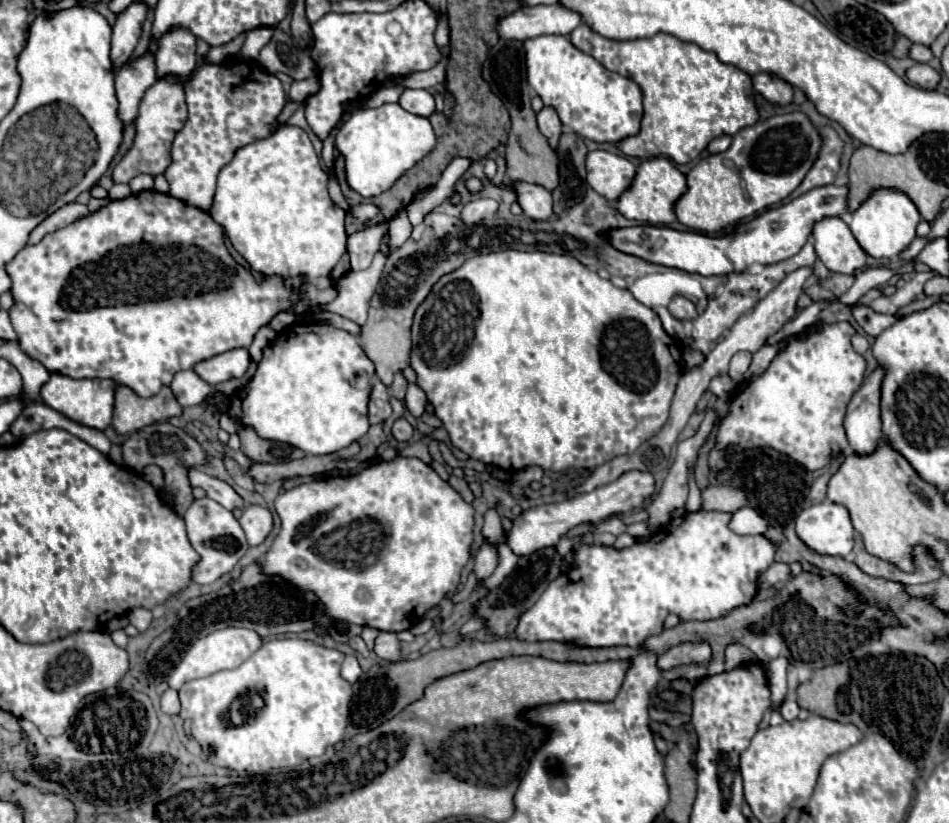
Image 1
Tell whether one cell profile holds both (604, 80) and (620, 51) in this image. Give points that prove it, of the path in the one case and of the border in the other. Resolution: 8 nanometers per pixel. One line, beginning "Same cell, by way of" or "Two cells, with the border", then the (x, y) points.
Two cells, with the border (569, 37), (571, 43), (577, 49), (594, 57), (605, 69), (618, 73), (627, 79), (632, 79), (639, 86), (642, 93), (643, 106), (641, 121)

